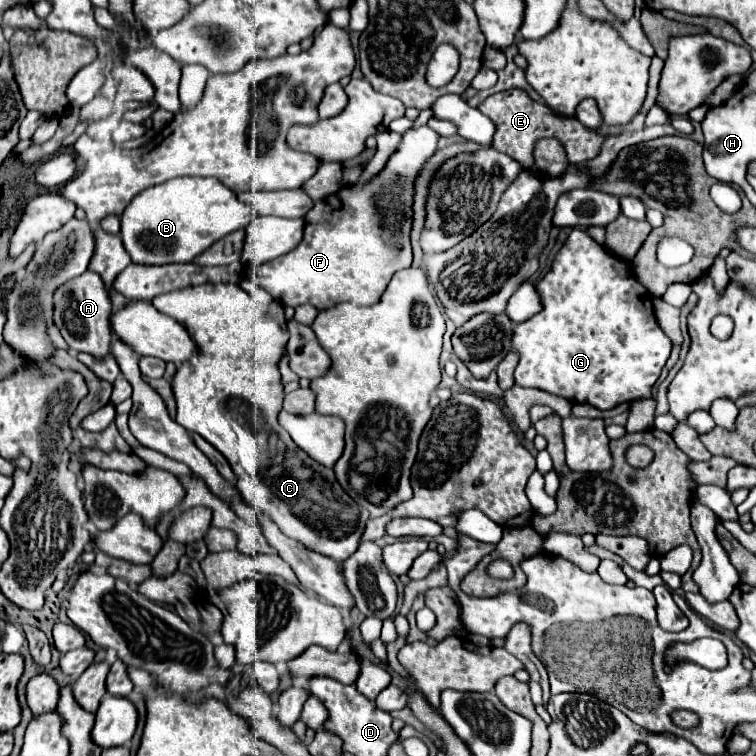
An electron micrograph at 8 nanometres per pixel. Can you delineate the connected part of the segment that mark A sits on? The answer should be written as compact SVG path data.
M85 270L81 276L67 280L61 284L53 294L53 322L59 328L61 336L65 338L67 346L75 352L89 352L97 358L103 358L109 352L111 342L111 298L107 296L109 290L97 272Z

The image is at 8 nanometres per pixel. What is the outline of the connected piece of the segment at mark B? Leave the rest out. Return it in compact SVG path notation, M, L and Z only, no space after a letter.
M173 178L159 186L151 186L139 192L121 214L121 240L135 264L171 264L171 262L193 262L197 254L209 248L215 240L225 234L247 226L255 218L249 206L241 204L227 186L215 178Z

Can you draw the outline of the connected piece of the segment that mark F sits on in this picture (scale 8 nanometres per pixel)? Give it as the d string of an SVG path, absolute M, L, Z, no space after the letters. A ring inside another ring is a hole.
M429 126L407 130L395 154L387 160L385 168L365 184L347 184L339 192L315 200L313 208L305 214L305 234L297 248L261 264L257 270L257 284L261 284L277 302L297 308L311 304L317 310L329 310L335 304L349 302L355 306L373 306L379 302L389 280L395 272L411 268L411 226L413 226L413 194L415 180L421 168L437 150L439 134Z

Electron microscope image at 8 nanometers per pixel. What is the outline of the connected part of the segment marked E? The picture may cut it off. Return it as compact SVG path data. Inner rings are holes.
M519 88L497 92L497 94L489 96L477 108L487 118L491 118L493 124L497 126L497 132L493 136L491 146L497 152L503 152L503 154L515 158L523 168L531 168L533 166L533 146L541 138L557 138L565 146L568 160L571 160L573 166L583 164L591 156L595 156L595 152L599 152L599 144L605 140L603 136L599 136L599 134L591 132L589 128L585 128L577 118L563 118L563 116L551 112L547 106L531 100L527 96L527 92L519 90Z

